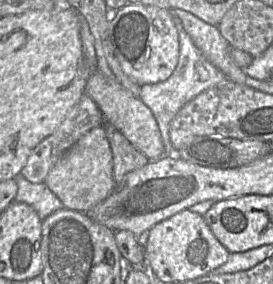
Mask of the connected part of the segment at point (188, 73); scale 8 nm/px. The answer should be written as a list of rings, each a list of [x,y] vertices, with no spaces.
[[[174,17],[173,21],[179,35],[179,60],[177,66],[167,80],[155,84],[141,85],[139,98],[151,110],[157,121],[165,149],[164,157],[179,159],[179,150],[172,145],[169,137],[170,122],[187,102],[227,78],[219,69],[206,60],[194,45],[189,35],[185,32],[180,19]]]

